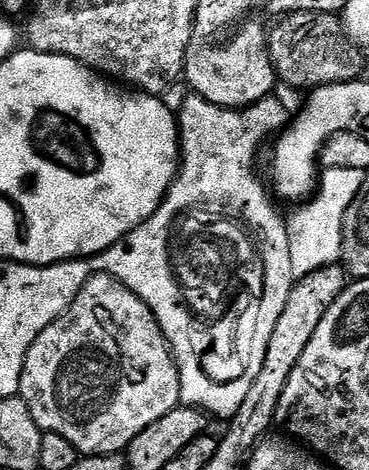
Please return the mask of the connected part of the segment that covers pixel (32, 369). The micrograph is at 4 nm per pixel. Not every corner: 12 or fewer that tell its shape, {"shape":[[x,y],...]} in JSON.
{"shape":[[100,272],[25,356],[43,433],[121,454],[180,407],[150,308]]}

